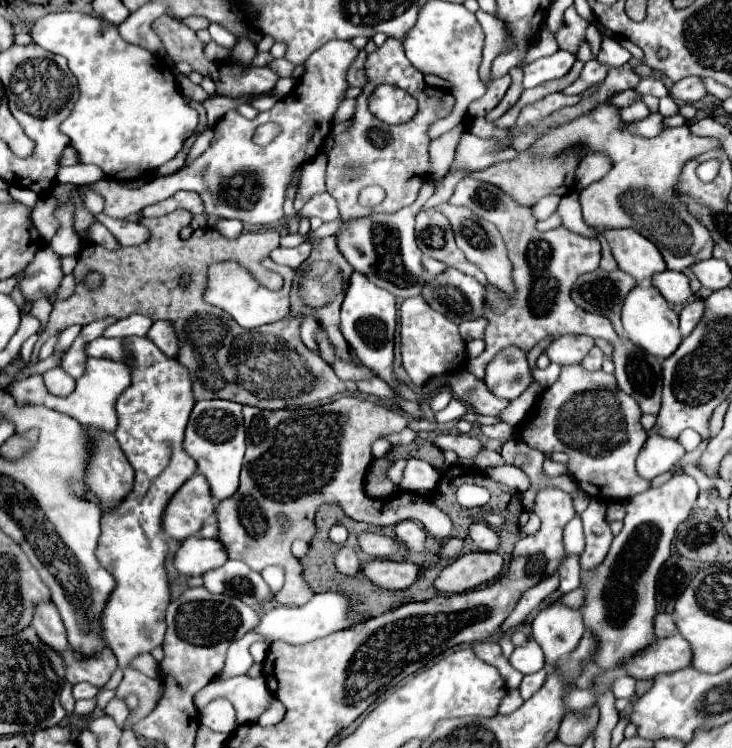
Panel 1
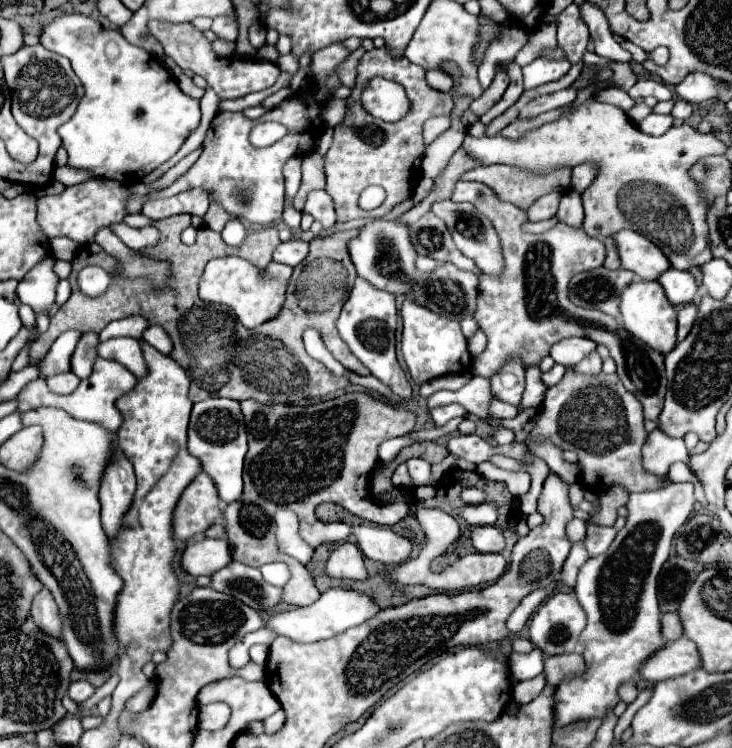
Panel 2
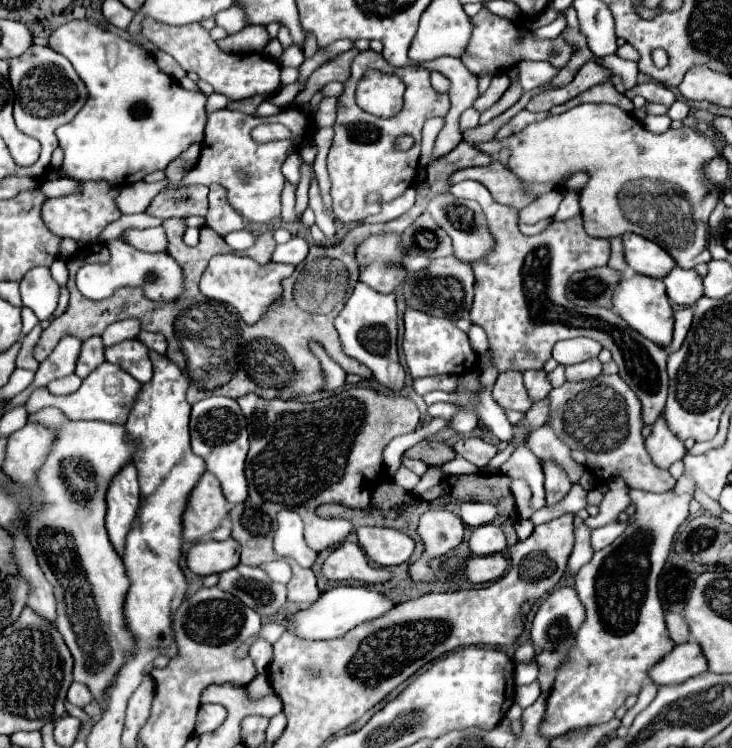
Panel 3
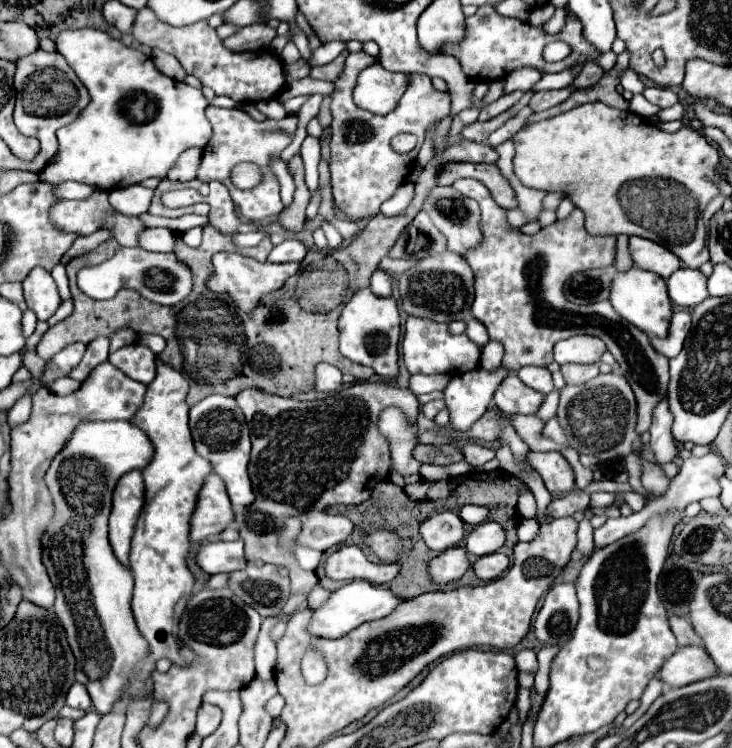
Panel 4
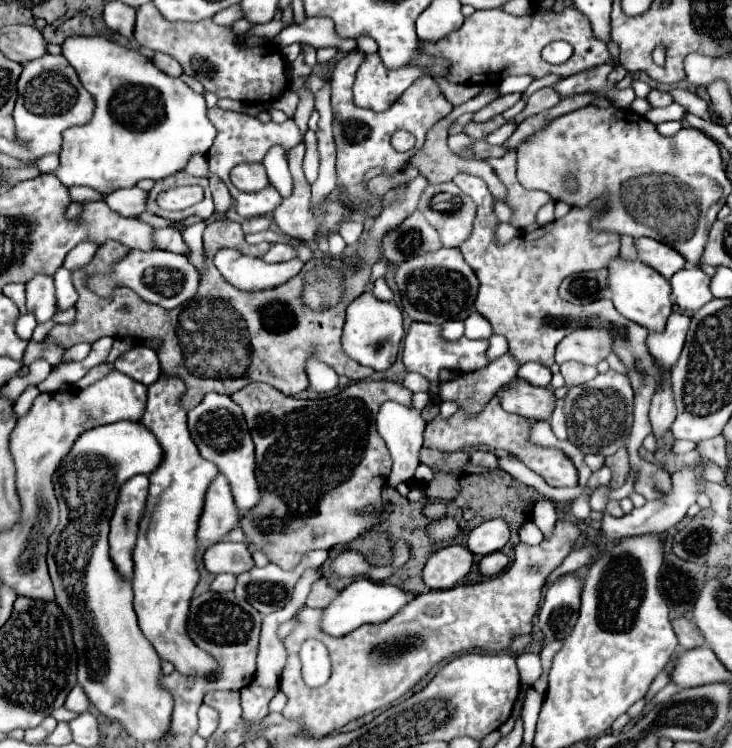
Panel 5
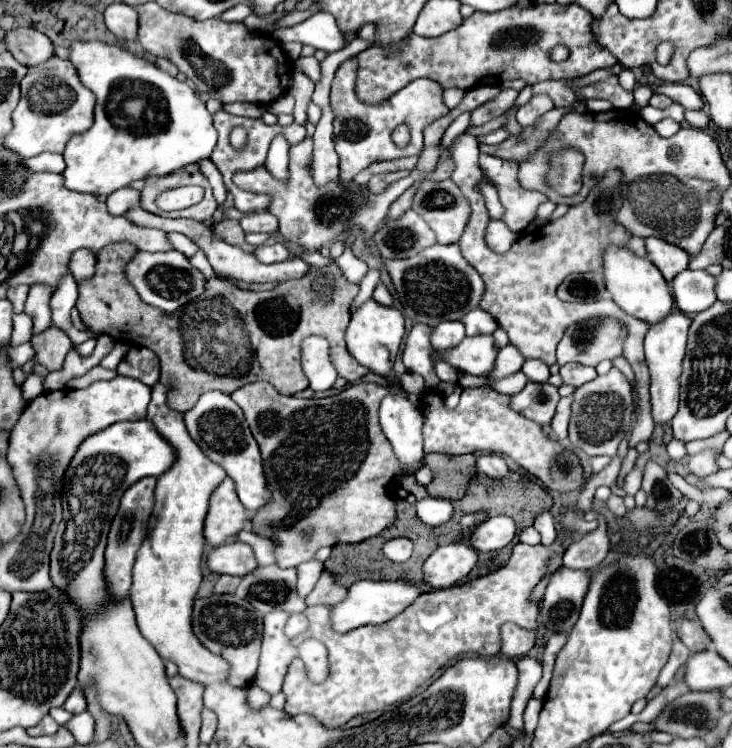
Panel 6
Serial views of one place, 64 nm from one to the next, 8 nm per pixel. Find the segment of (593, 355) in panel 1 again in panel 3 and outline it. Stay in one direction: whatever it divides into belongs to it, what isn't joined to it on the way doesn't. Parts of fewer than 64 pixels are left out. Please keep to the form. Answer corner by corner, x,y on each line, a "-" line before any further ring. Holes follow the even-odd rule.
598,358
566,366
566,378
568,380
592,380
594,376
600,376
600,372
602,372
602,364

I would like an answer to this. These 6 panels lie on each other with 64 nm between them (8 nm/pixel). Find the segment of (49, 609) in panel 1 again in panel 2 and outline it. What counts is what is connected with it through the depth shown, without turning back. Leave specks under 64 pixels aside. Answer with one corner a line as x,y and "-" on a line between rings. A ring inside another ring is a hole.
44,588
40,594
36,594
36,598
32,602
32,620
42,632
48,632
48,636
56,636
56,640
62,640
58,606
52,600
52,594
48,592
48,588

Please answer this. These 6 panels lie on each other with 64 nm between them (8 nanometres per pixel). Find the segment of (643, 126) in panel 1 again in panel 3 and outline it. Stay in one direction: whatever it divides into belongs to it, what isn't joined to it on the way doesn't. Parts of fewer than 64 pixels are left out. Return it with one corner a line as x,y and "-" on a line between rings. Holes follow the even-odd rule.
646,116
643,121
643,124
646,129
652,131
654,134
661,134
667,131
671,125
671,119
664,116

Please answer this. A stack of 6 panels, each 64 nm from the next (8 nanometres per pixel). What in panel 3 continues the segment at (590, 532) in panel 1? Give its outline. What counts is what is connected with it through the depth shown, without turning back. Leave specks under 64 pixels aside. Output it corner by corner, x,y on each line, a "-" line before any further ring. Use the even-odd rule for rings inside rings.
614,522
614,524
608,524
608,526
602,526
602,528
596,528
592,530
592,550
598,552
602,548
606,548
608,544
612,544
624,530
626,530
628,524
620,524
620,522

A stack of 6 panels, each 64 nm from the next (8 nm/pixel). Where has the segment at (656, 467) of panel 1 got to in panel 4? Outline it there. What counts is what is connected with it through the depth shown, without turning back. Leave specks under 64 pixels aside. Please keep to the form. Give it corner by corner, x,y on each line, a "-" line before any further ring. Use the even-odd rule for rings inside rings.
662,400
654,410
654,420
650,426
650,446
648,446
658,464
672,462
680,454
680,444
674,440
670,426
672,426
672,414
668,410
668,402

